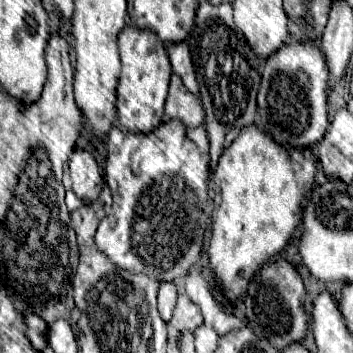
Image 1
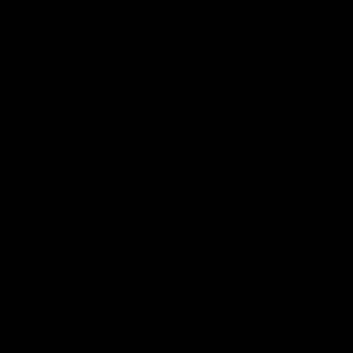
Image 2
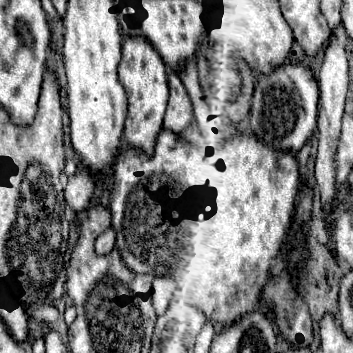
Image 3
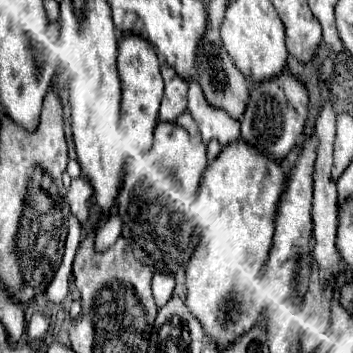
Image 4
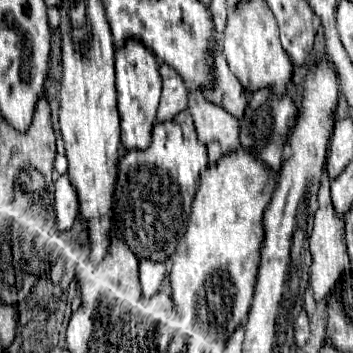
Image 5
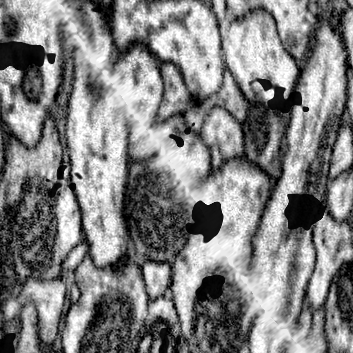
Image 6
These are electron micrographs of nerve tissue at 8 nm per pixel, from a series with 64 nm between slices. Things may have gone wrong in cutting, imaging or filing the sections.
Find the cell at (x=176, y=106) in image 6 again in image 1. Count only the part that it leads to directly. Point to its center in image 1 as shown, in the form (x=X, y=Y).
(x=181, y=104)

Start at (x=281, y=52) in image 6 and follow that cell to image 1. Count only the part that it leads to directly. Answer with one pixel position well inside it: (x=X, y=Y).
(x=258, y=14)

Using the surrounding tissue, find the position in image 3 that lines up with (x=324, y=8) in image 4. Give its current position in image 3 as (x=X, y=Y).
(x=329, y=7)

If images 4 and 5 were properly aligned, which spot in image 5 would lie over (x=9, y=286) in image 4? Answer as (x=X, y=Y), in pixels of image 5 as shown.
(x=10, y=285)

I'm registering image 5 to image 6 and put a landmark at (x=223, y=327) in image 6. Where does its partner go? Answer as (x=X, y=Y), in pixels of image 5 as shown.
(x=215, y=321)

